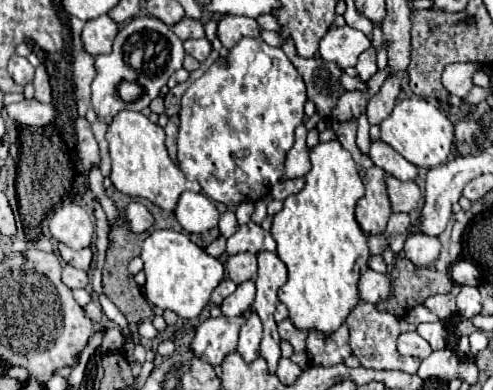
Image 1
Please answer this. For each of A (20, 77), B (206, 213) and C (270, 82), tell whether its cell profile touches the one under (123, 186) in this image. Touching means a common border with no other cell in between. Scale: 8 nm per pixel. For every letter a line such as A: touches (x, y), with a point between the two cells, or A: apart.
A: apart
B: touches (182, 192)
C: touches (188, 178)

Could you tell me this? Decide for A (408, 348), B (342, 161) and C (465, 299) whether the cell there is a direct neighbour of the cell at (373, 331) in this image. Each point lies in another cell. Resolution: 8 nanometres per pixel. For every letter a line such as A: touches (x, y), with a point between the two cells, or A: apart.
A: touches (398, 350)
B: touches (352, 310)
C: apart

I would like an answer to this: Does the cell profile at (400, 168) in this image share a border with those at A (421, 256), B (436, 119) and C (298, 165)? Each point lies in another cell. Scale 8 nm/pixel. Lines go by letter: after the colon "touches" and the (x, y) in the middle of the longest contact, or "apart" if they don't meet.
A: apart
B: touches (398, 152)
C: apart

